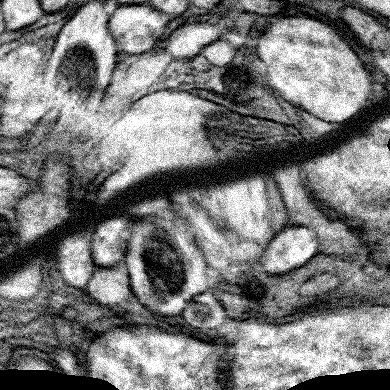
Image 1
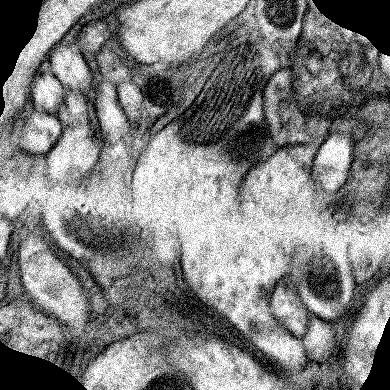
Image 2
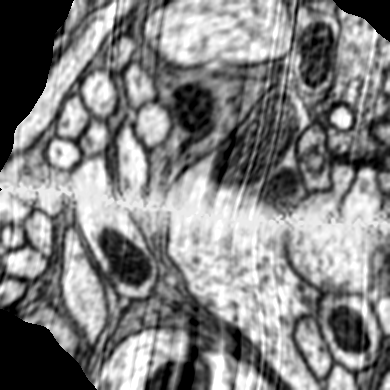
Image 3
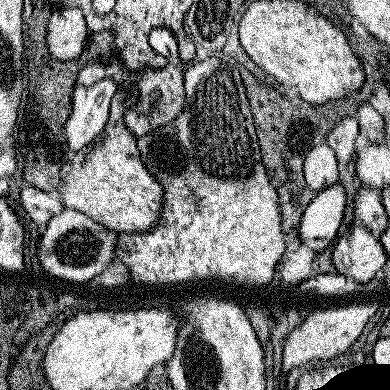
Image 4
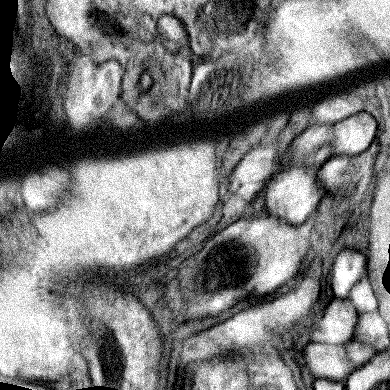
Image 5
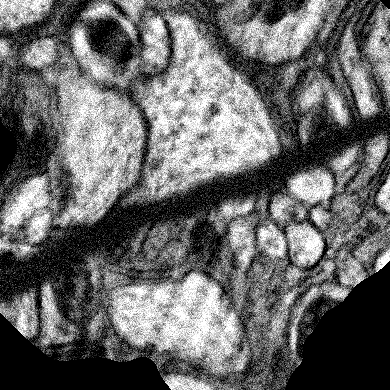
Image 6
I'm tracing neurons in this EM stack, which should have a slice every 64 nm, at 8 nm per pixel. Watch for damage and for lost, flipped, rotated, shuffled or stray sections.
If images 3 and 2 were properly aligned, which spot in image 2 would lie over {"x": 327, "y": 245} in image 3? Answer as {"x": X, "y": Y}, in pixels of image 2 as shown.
{"x": 280, "y": 205}

